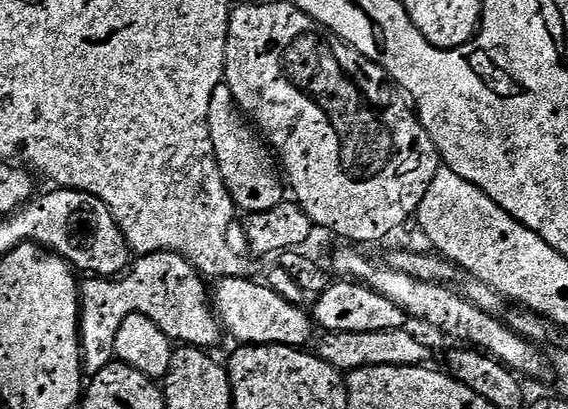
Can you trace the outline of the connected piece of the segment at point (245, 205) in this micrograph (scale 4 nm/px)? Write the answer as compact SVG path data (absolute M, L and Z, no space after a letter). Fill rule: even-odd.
M216 93L210 98L206 122L208 124L208 146L212 152L213 161L218 167L218 175L223 185L226 186L226 192L230 194L230 200L234 202L235 208L239 212L259 213L268 211L283 202L283 184L276 170L275 156L232 102L229 94Z

